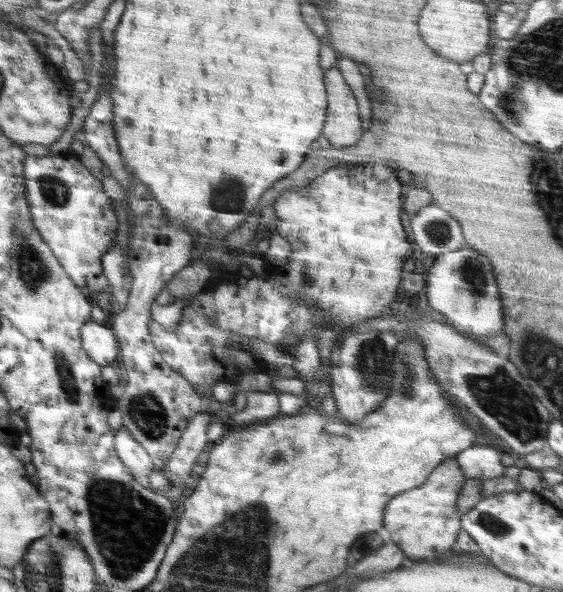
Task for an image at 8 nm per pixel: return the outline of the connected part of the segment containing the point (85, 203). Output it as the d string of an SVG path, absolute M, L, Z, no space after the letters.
M68 154L55 157L28 155L24 159L22 176L24 176L28 208L30 208L36 230L50 247L66 274L74 281L74 285L87 298L92 299L95 293L110 286L108 279L103 274L102 256L112 248L118 236L118 216L112 209L112 199L102 189L102 181L96 179L82 165L78 156Z

